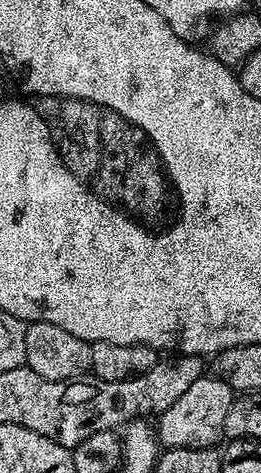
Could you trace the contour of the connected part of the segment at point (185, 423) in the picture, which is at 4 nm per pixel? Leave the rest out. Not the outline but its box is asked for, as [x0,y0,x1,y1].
[155,374,235,449]

